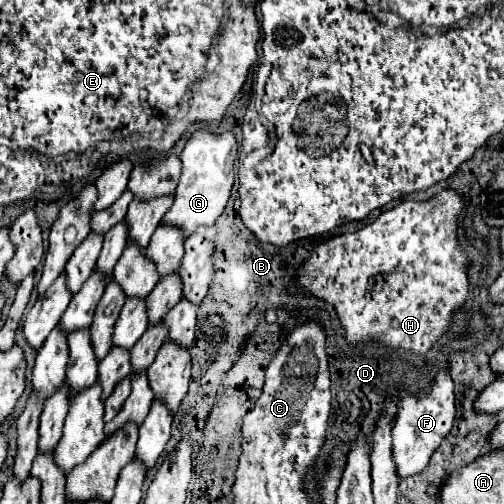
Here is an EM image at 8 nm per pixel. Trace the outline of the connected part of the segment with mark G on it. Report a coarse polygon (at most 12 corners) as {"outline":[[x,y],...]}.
{"outline":[[193,131],[163,221],[189,237],[231,197],[233,131]]}

